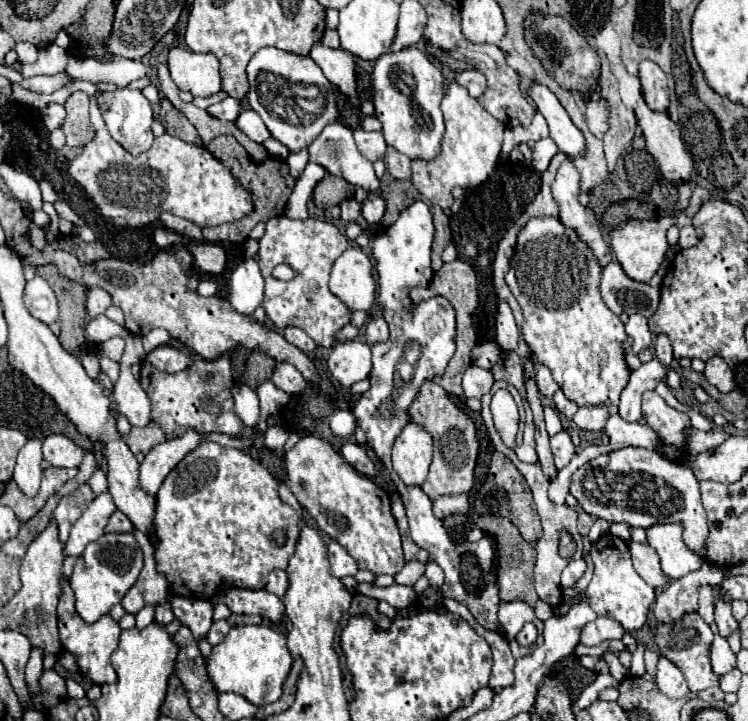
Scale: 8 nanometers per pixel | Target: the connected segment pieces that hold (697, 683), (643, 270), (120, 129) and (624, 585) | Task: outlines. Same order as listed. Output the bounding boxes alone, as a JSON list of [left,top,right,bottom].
[[654,612,720,692],[612,216,678,282],[74,82,154,156],[584,534,656,632]]

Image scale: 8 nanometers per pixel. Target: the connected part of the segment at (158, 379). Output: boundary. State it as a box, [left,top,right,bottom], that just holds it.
[140,356,244,440]

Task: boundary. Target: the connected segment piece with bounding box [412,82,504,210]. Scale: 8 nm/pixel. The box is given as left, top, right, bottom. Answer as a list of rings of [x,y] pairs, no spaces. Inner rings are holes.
[[[456,82],[450,84],[442,100],[442,110],[444,110],[444,120],[446,120],[442,152],[432,162],[412,160],[412,184],[432,204],[440,206],[442,210],[448,210],[454,204],[452,188],[458,186],[466,192],[472,192],[494,172],[498,154],[500,154],[500,146],[502,146],[504,124],[496,120],[494,116],[490,116],[478,104],[478,100],[470,98],[468,90],[458,86]]]

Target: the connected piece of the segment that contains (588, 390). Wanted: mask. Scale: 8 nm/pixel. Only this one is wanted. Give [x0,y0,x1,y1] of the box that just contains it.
[506,218,630,414]

